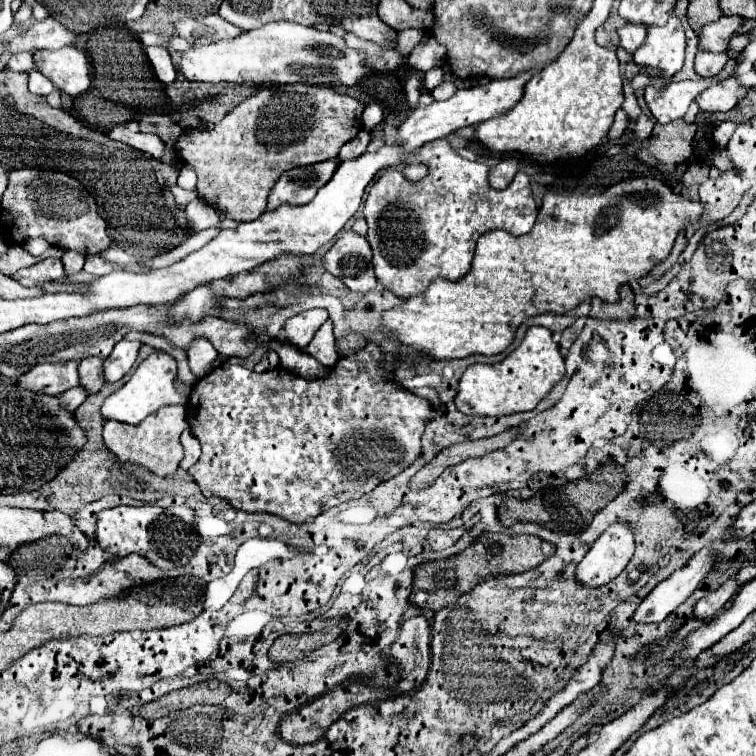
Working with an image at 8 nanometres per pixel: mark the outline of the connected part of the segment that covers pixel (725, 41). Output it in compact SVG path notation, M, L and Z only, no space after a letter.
M722 16L720 20L704 26L700 36L698 36L700 50L726 52L728 44L730 44L730 38L742 26L742 22L744 22L742 16Z

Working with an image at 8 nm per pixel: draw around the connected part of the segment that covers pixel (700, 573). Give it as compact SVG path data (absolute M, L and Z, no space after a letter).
M700 550L684 568L676 570L668 580L660 582L636 608L634 620L640 624L652 624L666 620L706 578L712 570L714 558L710 550Z

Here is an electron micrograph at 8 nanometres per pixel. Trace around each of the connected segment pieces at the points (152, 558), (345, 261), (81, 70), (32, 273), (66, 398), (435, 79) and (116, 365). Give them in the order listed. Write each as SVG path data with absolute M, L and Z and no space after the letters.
M116 506L102 510L96 520L96 542L102 550L128 556L138 554L150 564L162 570L172 570L176 566L186 566L194 556L200 536L194 522L194 510L188 506L176 508L156 508L156 506Z
M348 230L322 256L322 266L340 278L352 292L370 292L376 286L372 250L364 236Z
M64 46L60 50L38 50L34 52L34 66L68 96L78 96L90 88L86 54L74 46Z
M46 258L30 268L24 268L20 272L16 272L14 280L18 280L22 286L36 286L48 280L58 280L64 276L64 266L60 260L56 258Z
M76 386L76 388L60 394L58 400L60 400L60 404L64 404L64 410L66 410L66 412L74 412L74 410L86 400L86 396L88 396L88 394L84 392L84 388Z
M432 68L424 74L424 88L434 90L442 82L442 68Z
M120 340L112 354L104 360L104 380L106 382L118 382L136 362L140 342L130 342L130 340Z

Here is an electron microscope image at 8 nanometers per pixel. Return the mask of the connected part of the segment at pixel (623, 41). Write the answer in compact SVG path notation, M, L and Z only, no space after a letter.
M626 24L624 28L618 30L618 34L620 34L620 46L628 54L634 54L636 48L640 48L640 44L644 44L646 40L646 28L636 26L636 24Z

